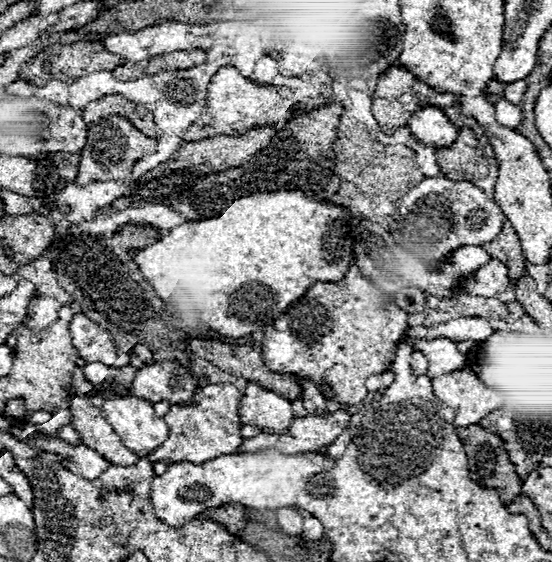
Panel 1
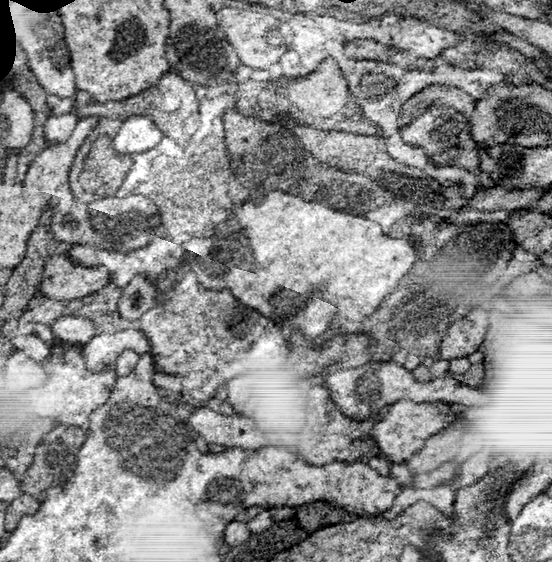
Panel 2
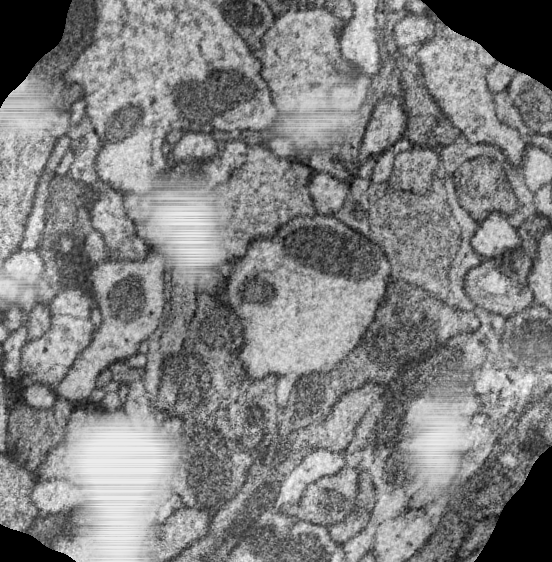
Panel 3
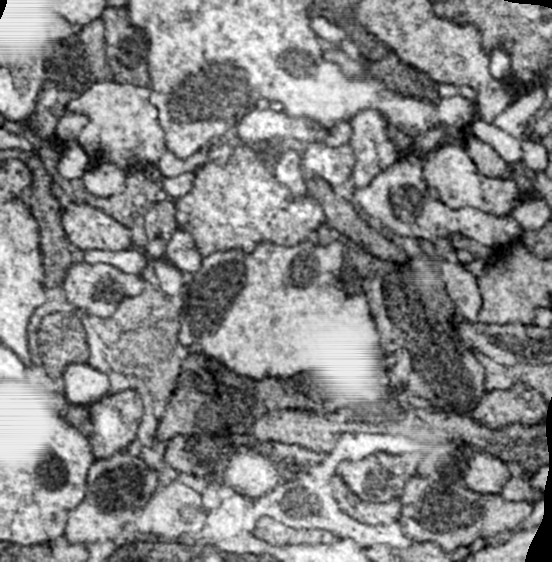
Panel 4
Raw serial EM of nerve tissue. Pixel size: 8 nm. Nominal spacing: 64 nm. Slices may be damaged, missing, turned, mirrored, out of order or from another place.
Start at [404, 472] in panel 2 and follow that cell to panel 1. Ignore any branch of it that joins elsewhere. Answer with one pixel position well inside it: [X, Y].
[77, 530]

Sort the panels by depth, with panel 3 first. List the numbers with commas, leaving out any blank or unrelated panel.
3, 4, 2, 1

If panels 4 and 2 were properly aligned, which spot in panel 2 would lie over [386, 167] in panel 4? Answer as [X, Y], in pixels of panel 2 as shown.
[335, 417]

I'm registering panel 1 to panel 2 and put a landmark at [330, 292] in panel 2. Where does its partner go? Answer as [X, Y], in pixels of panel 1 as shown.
[241, 278]

